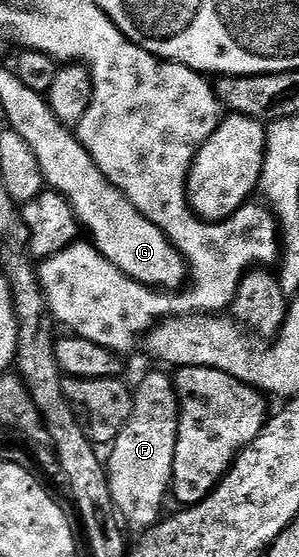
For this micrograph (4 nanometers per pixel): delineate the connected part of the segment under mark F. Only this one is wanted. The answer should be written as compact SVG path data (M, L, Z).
M153 371L141 379L138 387L132 388L133 404L131 417L127 417L127 425L119 433L117 440L111 444L113 451L107 455L106 471L108 473L108 487L111 489L112 501L117 508L118 516L136 533L143 533L160 522L163 512L161 505L168 498L173 479L175 461L175 441L179 441L179 401L177 388L172 374L164 375L161 371Z

